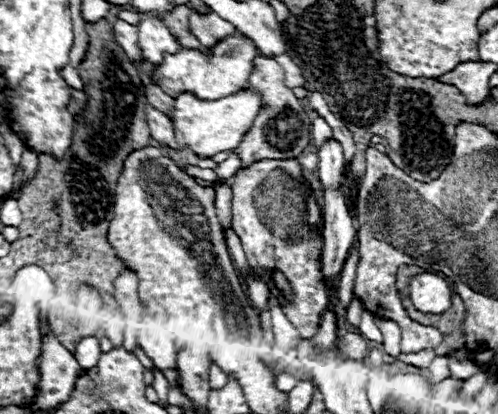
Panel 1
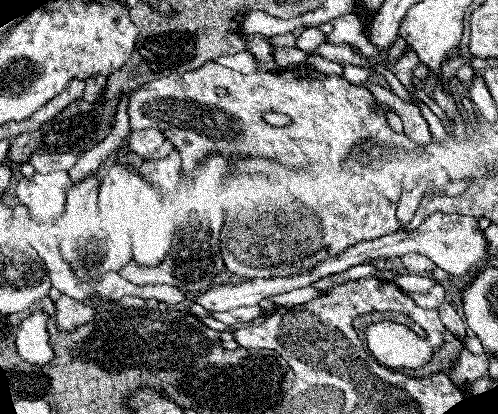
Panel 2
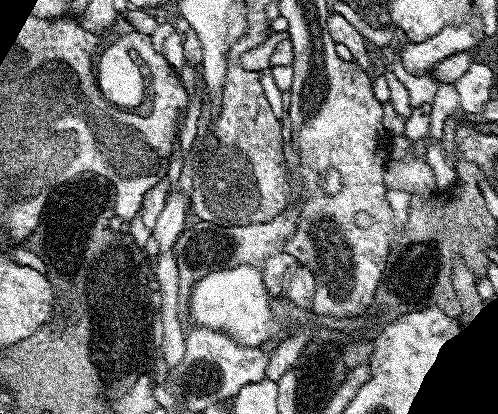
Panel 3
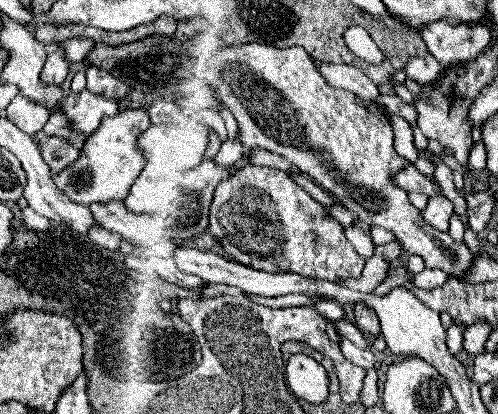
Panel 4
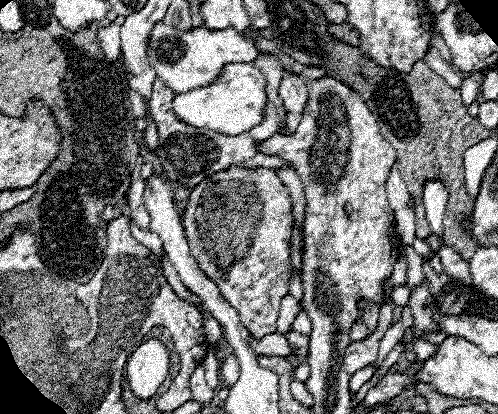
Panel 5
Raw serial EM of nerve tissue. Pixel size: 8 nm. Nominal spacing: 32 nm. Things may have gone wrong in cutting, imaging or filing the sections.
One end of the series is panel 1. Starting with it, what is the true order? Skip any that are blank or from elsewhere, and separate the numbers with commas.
1, 4, 5, 2, 3

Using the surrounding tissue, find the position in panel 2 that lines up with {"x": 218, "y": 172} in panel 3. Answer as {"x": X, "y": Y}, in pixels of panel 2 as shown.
{"x": 288, "y": 251}

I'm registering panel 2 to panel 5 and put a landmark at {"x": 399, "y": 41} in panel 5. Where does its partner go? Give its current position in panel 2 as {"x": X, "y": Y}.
{"x": 108, "y": 31}

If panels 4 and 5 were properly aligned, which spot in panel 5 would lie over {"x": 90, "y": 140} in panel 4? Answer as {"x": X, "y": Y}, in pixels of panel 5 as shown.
{"x": 207, "y": 33}

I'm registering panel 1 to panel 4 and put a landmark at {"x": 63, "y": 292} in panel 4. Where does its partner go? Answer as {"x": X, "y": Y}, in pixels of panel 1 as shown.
{"x": 356, "y": 43}

